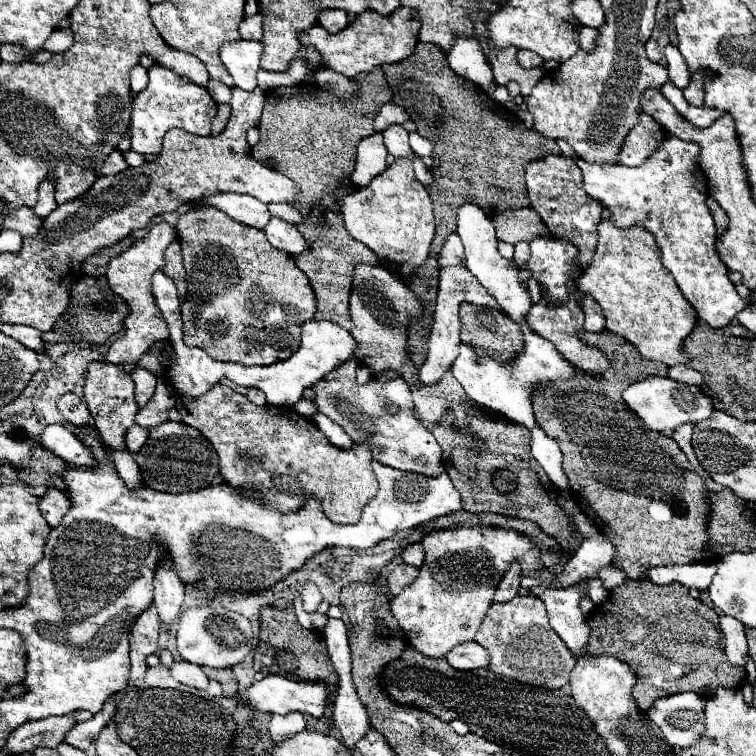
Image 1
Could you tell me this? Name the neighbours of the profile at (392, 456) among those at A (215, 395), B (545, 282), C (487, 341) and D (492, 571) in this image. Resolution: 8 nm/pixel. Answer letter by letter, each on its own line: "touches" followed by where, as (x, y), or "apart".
A: touches (368, 445)
B: apart
C: apart
D: apart

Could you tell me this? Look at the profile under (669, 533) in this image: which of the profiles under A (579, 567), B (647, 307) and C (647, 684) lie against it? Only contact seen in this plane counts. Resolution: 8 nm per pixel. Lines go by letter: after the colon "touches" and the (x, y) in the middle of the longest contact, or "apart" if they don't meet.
A: touches (611, 544)
B: touches (636, 348)
C: touches (634, 579)

